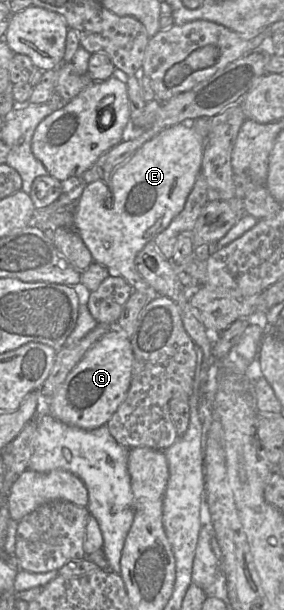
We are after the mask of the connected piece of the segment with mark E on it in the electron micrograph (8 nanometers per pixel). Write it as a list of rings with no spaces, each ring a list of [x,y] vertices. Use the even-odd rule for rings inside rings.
[[[190,123],[163,129],[108,178],[86,185],[78,200],[72,228],[90,251],[93,262],[106,267],[110,276],[121,275],[133,290],[147,293],[149,300],[159,295],[137,271],[135,257],[183,210],[201,173],[203,149],[204,139]],[[108,198],[112,201],[110,208],[104,204]]]

